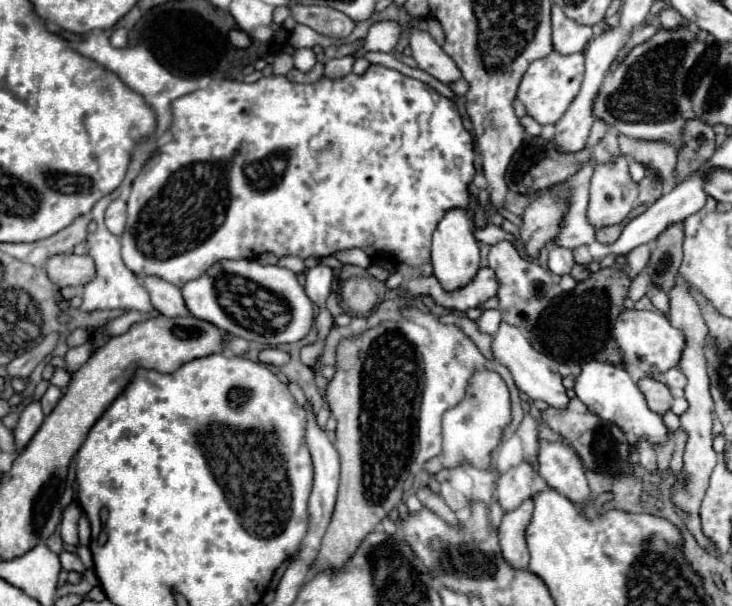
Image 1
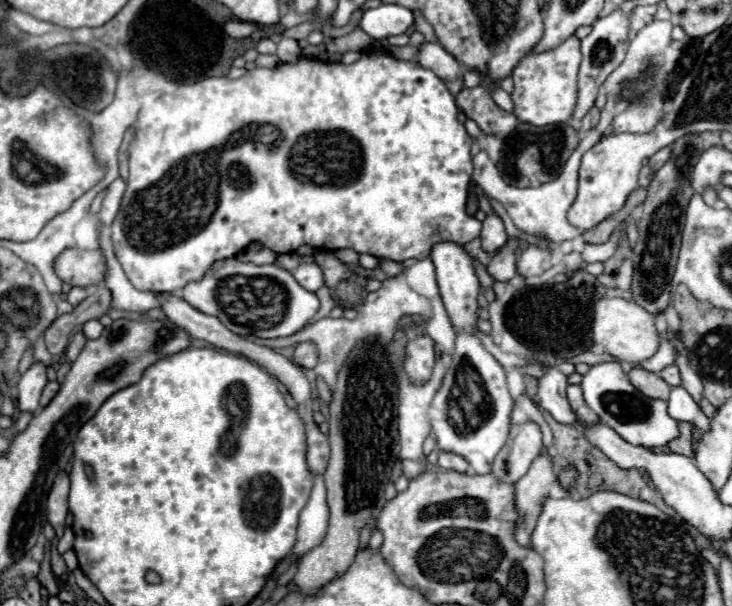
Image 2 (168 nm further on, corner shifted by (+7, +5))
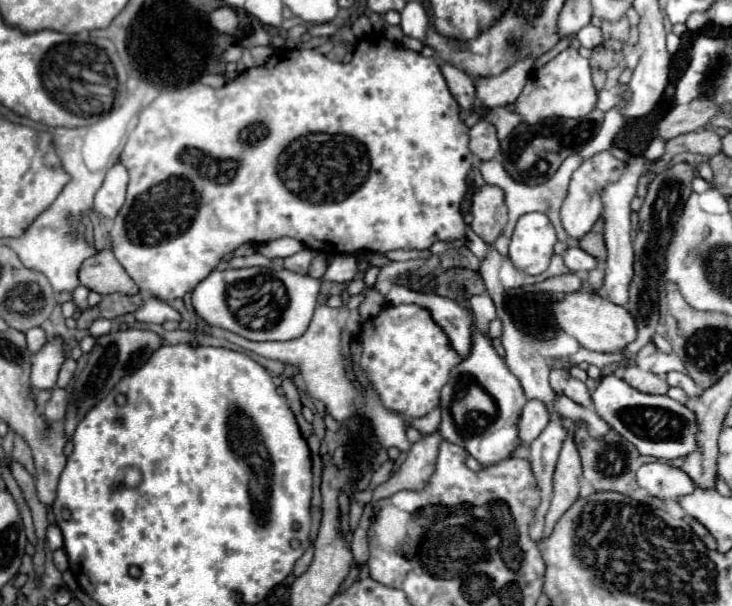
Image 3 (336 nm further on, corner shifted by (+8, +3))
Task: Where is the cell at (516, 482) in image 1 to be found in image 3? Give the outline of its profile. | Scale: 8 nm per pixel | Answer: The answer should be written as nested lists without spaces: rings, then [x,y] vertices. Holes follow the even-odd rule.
[[[529,399],[527,405],[523,407],[521,419],[519,419],[519,439],[523,447],[529,447],[531,441],[547,427],[549,423],[549,411],[543,401],[539,399]]]

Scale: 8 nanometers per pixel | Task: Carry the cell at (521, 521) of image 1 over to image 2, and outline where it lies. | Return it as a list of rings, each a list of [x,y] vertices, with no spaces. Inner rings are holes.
[[[540,453],[530,465],[528,473],[514,485],[514,505],[516,505],[516,525],[514,537],[518,545],[530,545],[530,533],[536,527],[540,515],[540,503],[548,497],[550,483],[556,479],[554,463],[550,453]]]

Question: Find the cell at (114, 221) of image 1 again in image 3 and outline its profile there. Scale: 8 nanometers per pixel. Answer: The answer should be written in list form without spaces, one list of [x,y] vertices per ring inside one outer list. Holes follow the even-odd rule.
[[[115,163],[111,171],[107,171],[103,185],[95,193],[93,209],[103,217],[103,219],[115,219],[119,209],[125,203],[125,191],[127,191],[127,181],[129,173],[121,163]]]

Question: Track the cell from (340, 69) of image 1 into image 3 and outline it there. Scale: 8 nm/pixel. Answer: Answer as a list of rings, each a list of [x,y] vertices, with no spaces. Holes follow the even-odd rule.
[[[503,107],[491,109],[491,113],[489,113],[485,119],[491,121],[491,123],[497,127],[499,139],[505,139],[505,137],[521,123],[521,115],[517,115],[517,113],[513,113],[513,111],[507,111],[507,109],[503,109]]]

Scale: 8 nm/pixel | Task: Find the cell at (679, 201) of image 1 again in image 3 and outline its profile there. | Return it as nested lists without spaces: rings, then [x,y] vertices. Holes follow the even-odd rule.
[[[569,247],[565,253],[563,253],[563,263],[571,269],[571,271],[591,271],[597,267],[597,259],[591,257],[589,253],[585,253],[583,249],[579,247]]]

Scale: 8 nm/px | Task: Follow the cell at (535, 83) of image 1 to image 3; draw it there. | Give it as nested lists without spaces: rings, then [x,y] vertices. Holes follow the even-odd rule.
[[[569,47],[561,51],[555,59],[551,59],[541,69],[533,71],[527,79],[527,85],[519,99],[515,101],[519,113],[527,123],[539,123],[547,117],[565,117],[565,119],[581,119],[589,115],[597,105],[599,93],[591,79],[591,65],[585,57],[579,55],[577,49]]]

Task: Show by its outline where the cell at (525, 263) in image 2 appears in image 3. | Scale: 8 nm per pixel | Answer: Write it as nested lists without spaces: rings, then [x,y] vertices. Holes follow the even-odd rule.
[[[527,213],[517,221],[517,227],[515,227],[511,243],[509,243],[509,257],[517,269],[521,269],[529,275],[539,275],[547,269],[555,243],[557,243],[557,237],[555,237],[555,229],[553,229],[549,217],[543,213]]]

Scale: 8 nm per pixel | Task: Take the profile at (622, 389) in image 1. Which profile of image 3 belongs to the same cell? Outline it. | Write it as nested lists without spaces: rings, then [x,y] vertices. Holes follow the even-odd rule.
[[[607,375],[597,383],[597,387],[591,393],[591,399],[599,417],[607,421],[621,437],[631,441],[641,455],[651,455],[655,459],[667,461],[687,457],[697,447],[695,435],[699,427],[695,423],[695,413],[687,405],[681,405],[679,401],[667,395],[641,393],[629,387],[617,375]]]

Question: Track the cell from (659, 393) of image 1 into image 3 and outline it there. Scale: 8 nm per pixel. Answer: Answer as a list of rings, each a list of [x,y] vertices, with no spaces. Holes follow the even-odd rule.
[[[637,365],[625,367],[623,381],[629,383],[633,389],[637,389],[637,391],[641,391],[641,393],[657,393],[657,395],[663,395],[663,393],[667,393],[667,389],[669,389],[669,385],[665,383],[665,379],[657,377],[657,375],[651,373],[651,371],[643,371],[643,369],[639,369]]]

